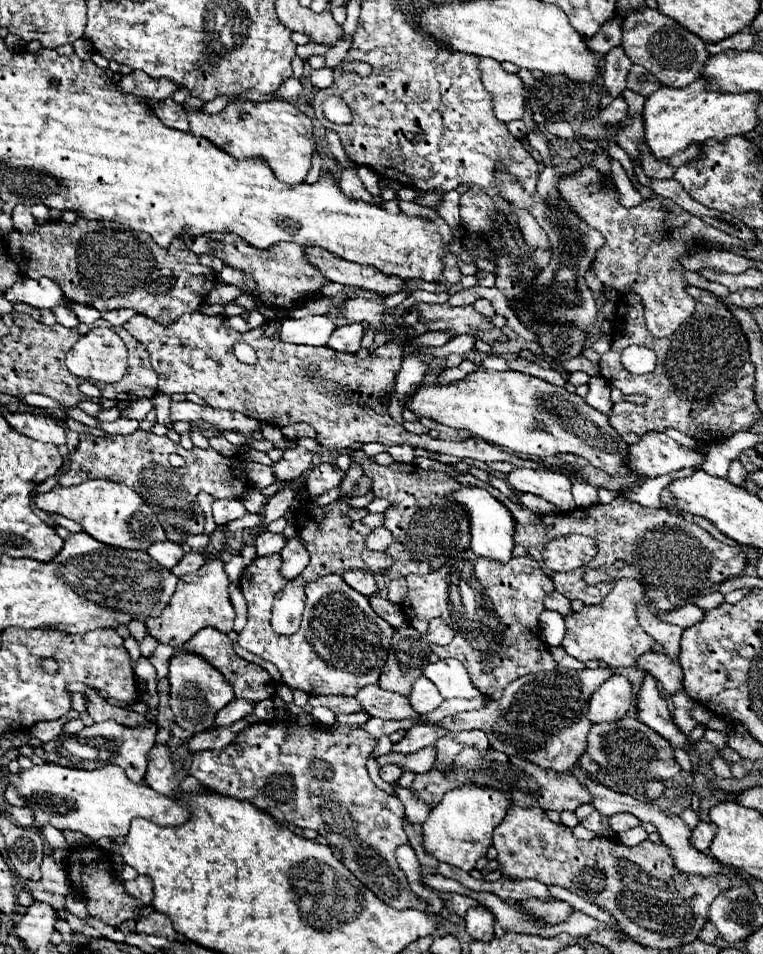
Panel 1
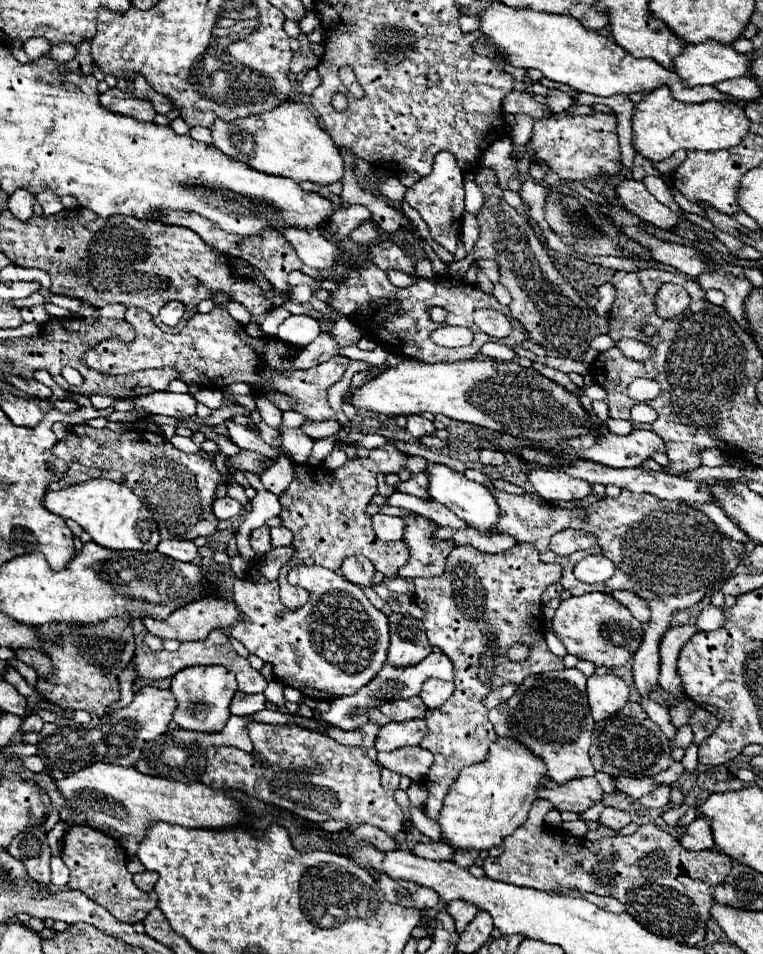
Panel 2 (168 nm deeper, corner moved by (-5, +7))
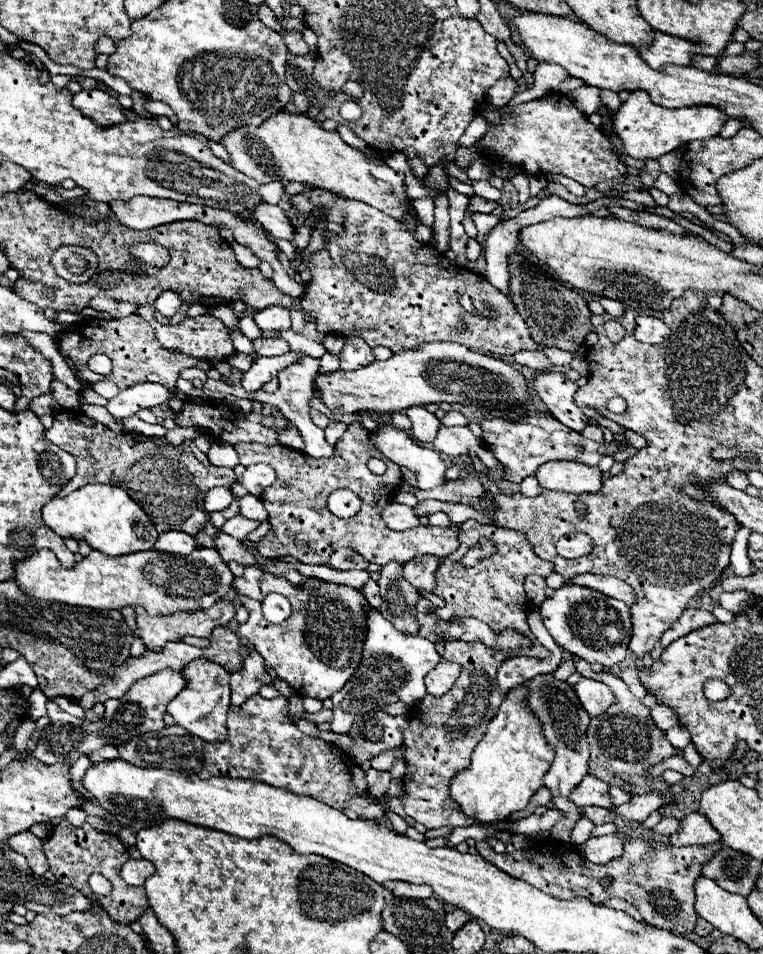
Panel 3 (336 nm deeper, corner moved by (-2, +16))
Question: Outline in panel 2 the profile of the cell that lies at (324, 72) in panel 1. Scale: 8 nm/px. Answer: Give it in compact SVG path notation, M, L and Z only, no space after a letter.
M310 69L310 71L304 75L304 79L302 79L302 91L304 91L306 95L310 95L318 85L320 85L318 69Z

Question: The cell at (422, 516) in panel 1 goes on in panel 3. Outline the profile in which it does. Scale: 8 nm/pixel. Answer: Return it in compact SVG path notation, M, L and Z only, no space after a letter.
M429 556L425 564L417 564L415 560L411 560L411 562L407 562L407 564L403 566L403 578L405 578L419 594L423 594L423 592L433 592L433 588L435 588L435 576L433 576L433 574L435 574L437 564L439 564L439 558L435 558L435 556Z

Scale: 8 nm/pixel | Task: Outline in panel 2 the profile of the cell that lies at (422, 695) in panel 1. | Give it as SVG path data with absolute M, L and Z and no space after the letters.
M428 679L424 681L422 685L422 691L420 691L420 697L422 701L426 703L426 707L430 709L438 709L442 707L442 703L452 695L454 691L454 685L448 681L442 681L442 679Z

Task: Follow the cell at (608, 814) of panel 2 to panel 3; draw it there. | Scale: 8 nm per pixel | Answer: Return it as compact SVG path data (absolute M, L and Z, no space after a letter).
M589 806L583 810L585 818L591 820L593 824L607 824L607 822L613 822L613 814L605 808L595 808L595 806Z

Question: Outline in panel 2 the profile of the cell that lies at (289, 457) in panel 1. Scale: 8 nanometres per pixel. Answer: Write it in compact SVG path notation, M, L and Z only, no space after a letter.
M278 455L272 467L262 473L260 481L274 495L282 495L294 479L294 469L296 469L296 461L290 455Z

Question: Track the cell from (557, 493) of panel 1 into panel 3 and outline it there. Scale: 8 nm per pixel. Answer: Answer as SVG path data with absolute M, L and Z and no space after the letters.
M551 462L543 464L535 474L541 488L569 492L569 494L589 494L601 490L601 470L599 466L587 466L579 462Z

